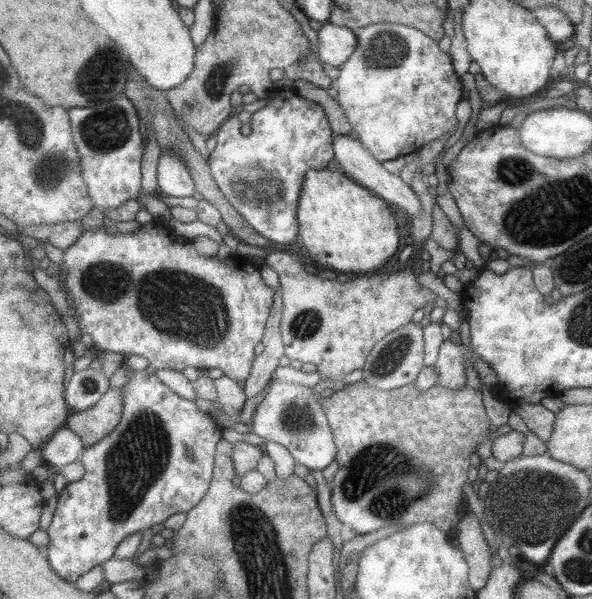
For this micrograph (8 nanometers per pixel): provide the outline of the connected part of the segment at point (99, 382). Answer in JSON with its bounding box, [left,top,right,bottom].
[65,368,110,412]

